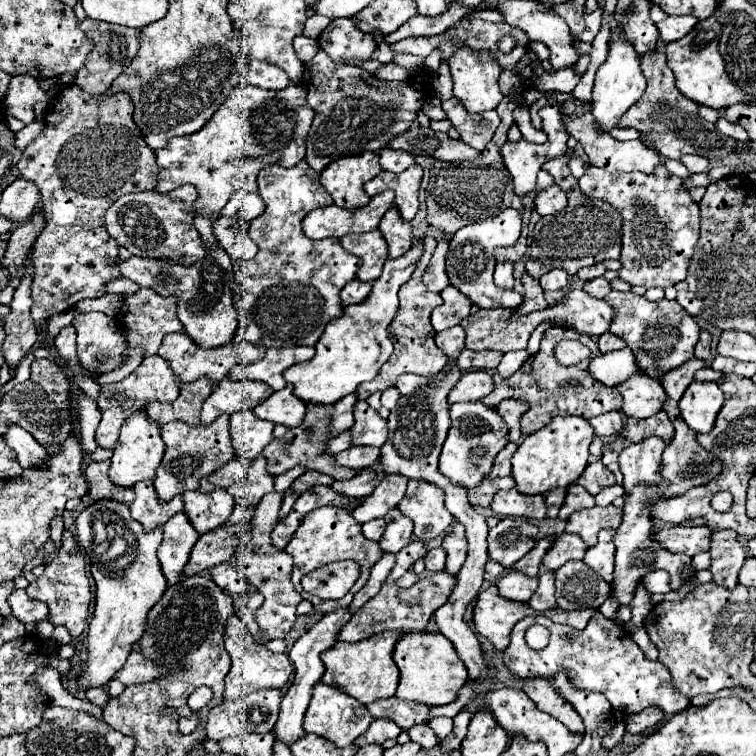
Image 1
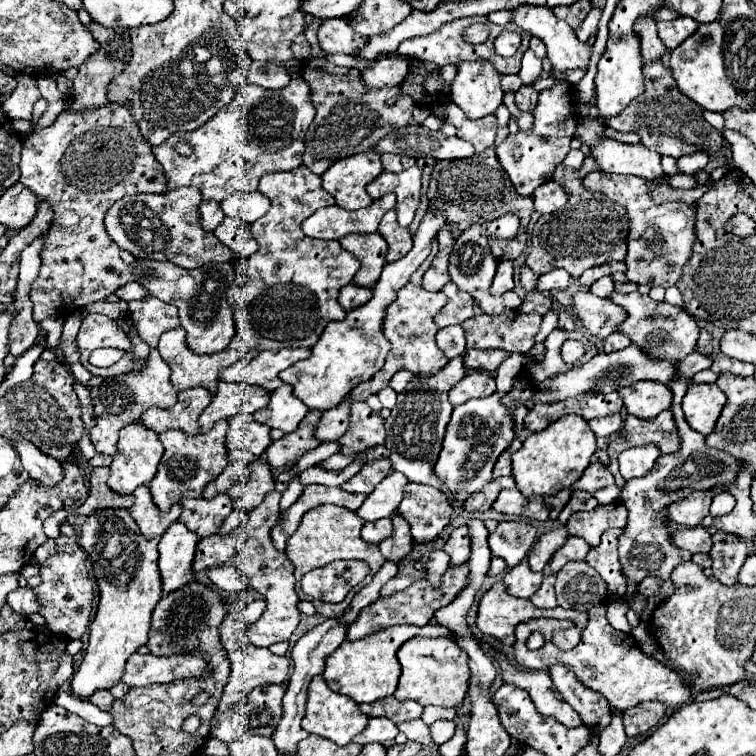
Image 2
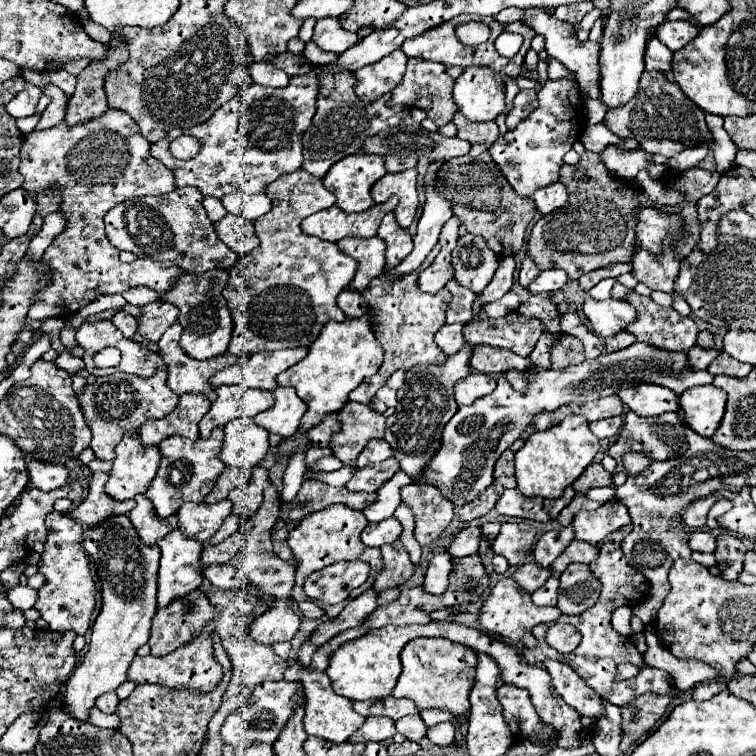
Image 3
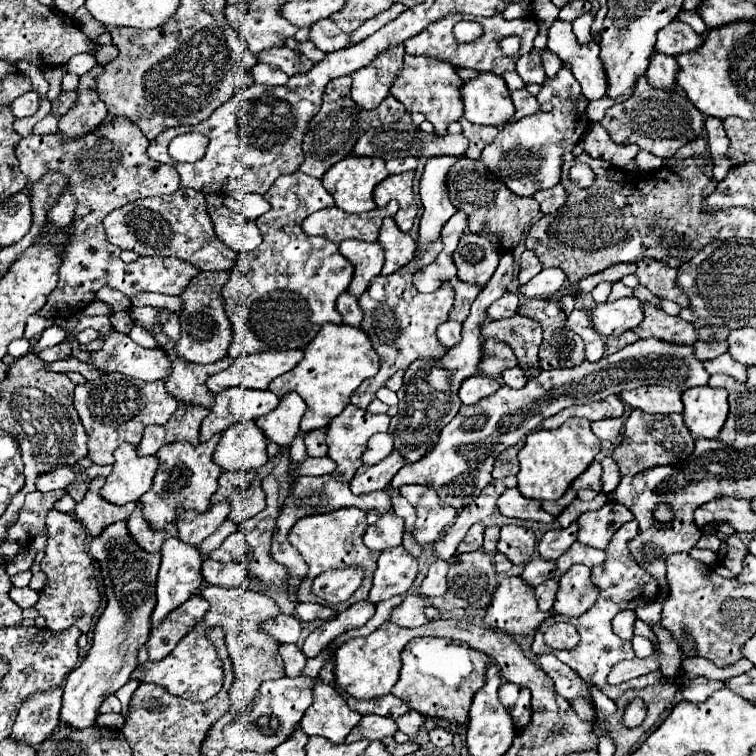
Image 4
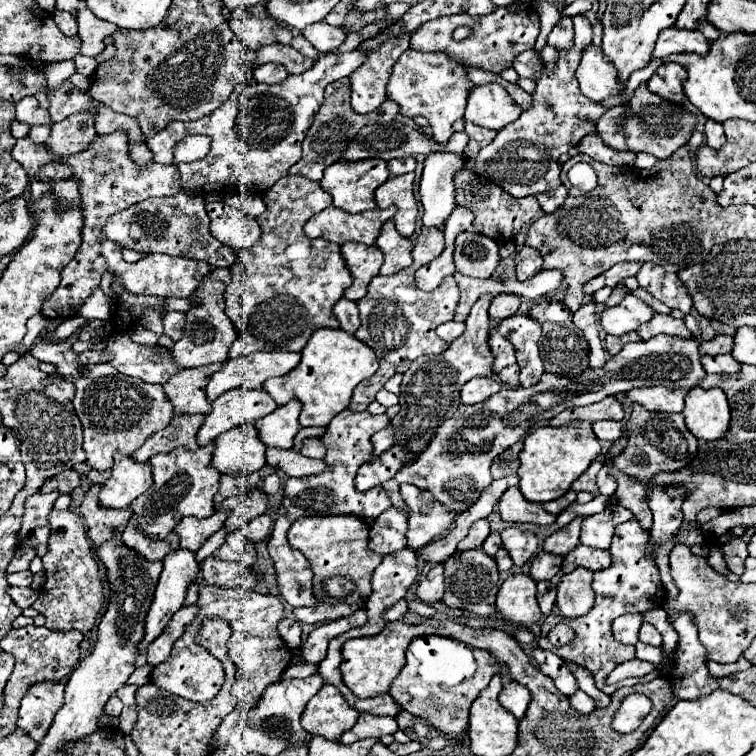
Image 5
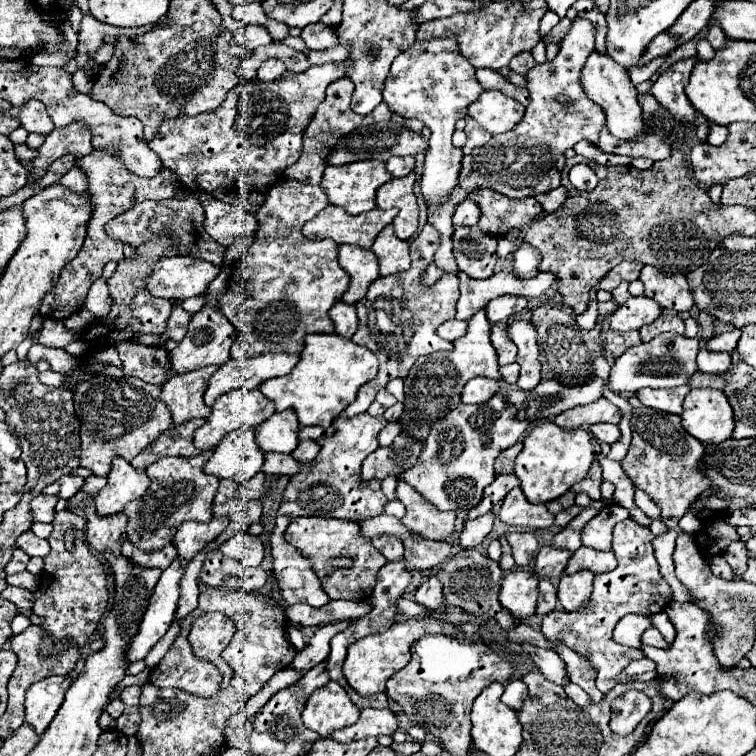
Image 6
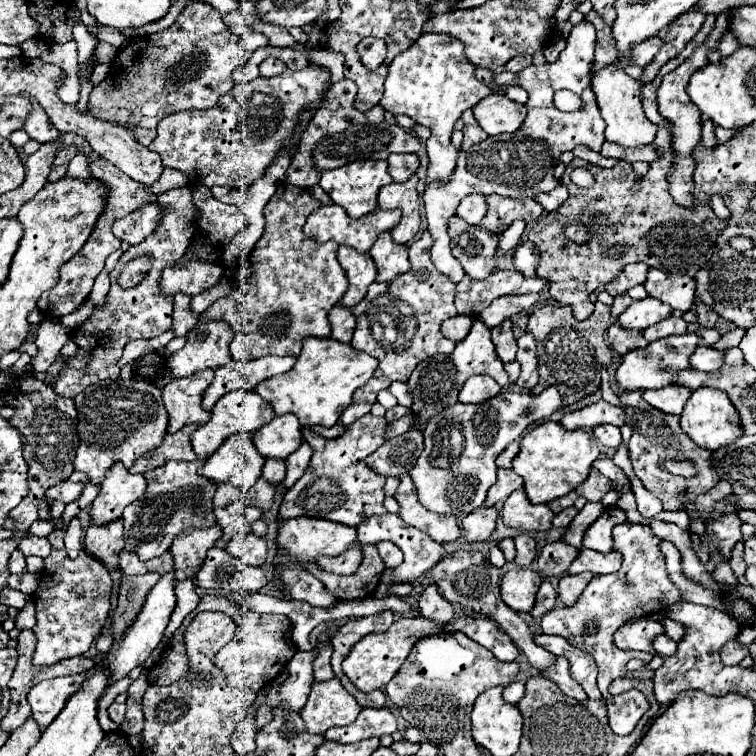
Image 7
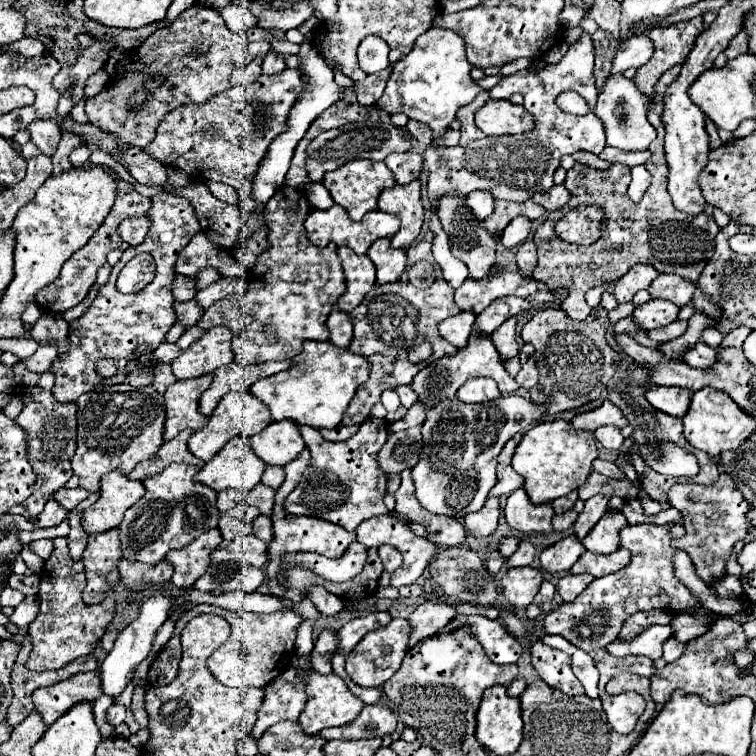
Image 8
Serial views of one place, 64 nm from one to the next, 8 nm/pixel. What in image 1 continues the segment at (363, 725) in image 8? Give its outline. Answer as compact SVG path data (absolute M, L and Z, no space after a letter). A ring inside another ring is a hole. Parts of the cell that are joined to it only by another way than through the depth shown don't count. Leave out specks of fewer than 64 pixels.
M378 718L370 724L370 728L354 740L356 746L366 746L366 744L384 744L388 738L398 738L402 730L392 722L392 720L384 720L384 718Z

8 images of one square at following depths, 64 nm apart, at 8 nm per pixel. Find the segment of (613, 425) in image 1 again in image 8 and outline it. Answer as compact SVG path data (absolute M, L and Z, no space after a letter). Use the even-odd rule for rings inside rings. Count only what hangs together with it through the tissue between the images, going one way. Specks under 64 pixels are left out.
M600 426L594 434L596 434L598 442L600 442L604 448L608 448L608 450L620 450L620 446L624 444L624 438L622 438L622 434L620 434L618 428Z

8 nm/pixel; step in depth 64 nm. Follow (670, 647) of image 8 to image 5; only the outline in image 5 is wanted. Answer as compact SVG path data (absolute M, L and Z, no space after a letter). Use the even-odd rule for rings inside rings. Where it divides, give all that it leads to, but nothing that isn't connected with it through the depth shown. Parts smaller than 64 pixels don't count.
M644 622L644 624L640 626L640 640L646 642L646 644L652 644L652 646L660 646L660 644L662 644L662 638L660 638L658 630L652 628L648 622Z

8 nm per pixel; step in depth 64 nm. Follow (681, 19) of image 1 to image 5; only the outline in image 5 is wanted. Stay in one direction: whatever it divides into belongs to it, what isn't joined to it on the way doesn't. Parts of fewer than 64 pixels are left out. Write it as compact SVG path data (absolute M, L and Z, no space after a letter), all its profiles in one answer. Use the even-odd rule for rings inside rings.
M664 28L656 40L656 48L652 52L654 58L666 58L676 52L696 52L696 54L706 54L708 52L708 40L698 30L688 30L688 28Z

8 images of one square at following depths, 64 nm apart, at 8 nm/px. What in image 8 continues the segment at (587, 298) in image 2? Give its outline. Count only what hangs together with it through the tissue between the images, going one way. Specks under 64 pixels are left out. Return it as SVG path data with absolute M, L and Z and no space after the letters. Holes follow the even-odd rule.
M648 300L640 306L636 306L630 316L636 326L640 326L644 330L652 330L652 328L660 328L660 326L674 322L678 318L678 310L680 308L676 308L668 300Z

